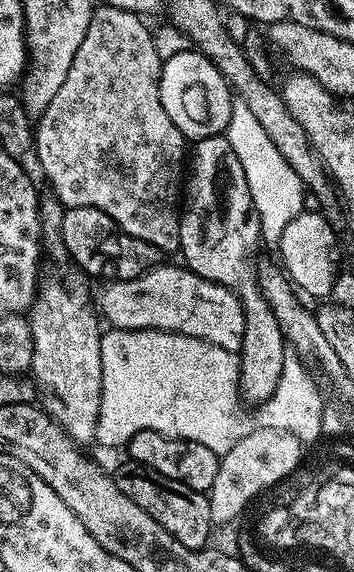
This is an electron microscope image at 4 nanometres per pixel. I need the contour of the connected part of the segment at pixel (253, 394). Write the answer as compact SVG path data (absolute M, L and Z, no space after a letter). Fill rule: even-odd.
M227 136L207 137L195 142L190 149L192 170L186 173L186 196L180 214L179 256L183 264L202 279L210 279L228 288L240 300L245 315L245 331L238 356L240 358L240 396L245 402L263 403L274 395L282 379L286 360L284 332L274 319L270 303L260 290L256 245L261 244L258 215L246 187L242 163L234 155Z

